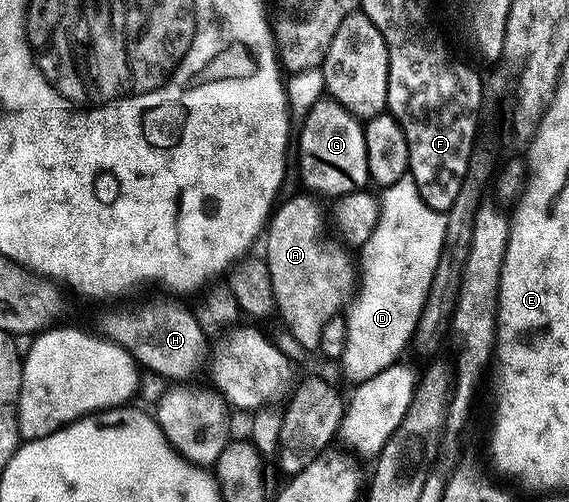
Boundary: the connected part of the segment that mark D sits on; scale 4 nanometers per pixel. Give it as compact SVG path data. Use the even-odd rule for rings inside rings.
M405 176L383 191L380 198L380 219L370 240L364 243L360 252L361 259L358 260L362 269L362 275L358 280L358 293L346 314L348 339L342 363L344 362L344 374L352 384L370 380L387 366L393 365L399 359L396 357L403 352L404 345L413 339L420 314L432 290L432 281L440 263L440 255L444 253L447 227L447 217L441 211L425 204L412 177Z

